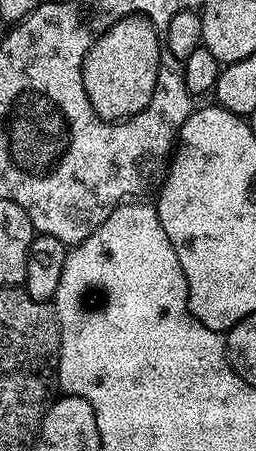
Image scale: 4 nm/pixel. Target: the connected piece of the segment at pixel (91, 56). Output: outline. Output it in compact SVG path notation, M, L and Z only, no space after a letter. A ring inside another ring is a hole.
M127 16L120 19L118 23L112 24L110 30L104 32L87 52L82 66L83 88L87 92L87 97L90 98L95 113L112 123L140 113L149 104L150 98L153 97L157 86L157 78L162 74L160 52L162 56L162 40L159 29L145 16Z

